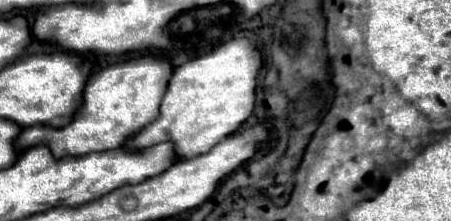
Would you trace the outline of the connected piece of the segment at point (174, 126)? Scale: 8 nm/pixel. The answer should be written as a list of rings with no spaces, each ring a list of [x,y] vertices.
[[[234,38],[210,54],[178,66],[162,98],[160,116],[138,134],[130,136],[124,148],[148,148],[148,144],[168,140],[176,144],[176,156],[180,156],[180,160],[210,152],[220,140],[224,140],[224,136],[236,132],[252,114],[260,64],[260,52],[246,38]]]

